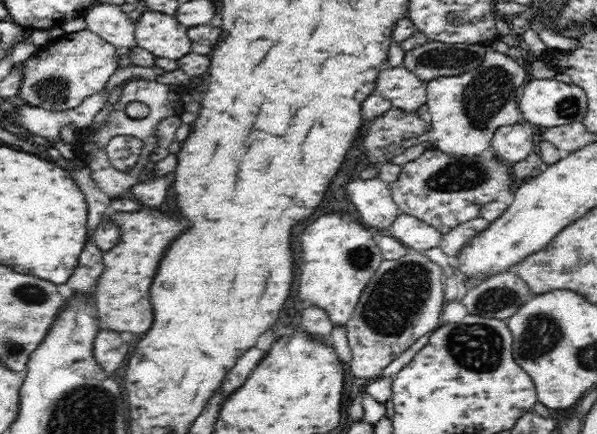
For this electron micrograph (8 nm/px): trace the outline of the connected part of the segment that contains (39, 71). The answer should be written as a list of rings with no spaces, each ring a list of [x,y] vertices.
[[[91,30],[80,32],[64,32],[47,45],[40,46],[40,52],[35,52],[23,62],[24,84],[20,87],[20,98],[32,106],[42,106],[46,110],[71,110],[79,106],[87,97],[96,95],[118,70],[118,51],[108,41]]]

